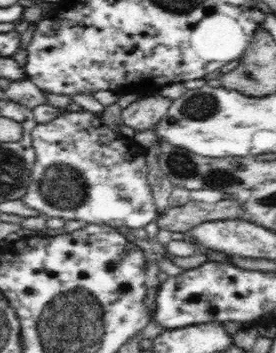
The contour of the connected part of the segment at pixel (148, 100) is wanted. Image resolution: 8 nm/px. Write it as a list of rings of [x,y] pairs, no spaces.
[[[156,93],[151,96],[143,94],[128,108],[122,109],[122,120],[124,125],[133,128],[135,132],[149,130],[166,116],[170,104],[173,104],[172,100]]]

